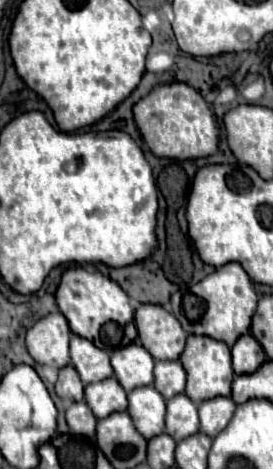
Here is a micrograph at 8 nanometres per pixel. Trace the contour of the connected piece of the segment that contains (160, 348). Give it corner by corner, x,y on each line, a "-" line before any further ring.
140,305
134,315
142,347
150,351
154,361
176,361
186,347
186,331
160,305

